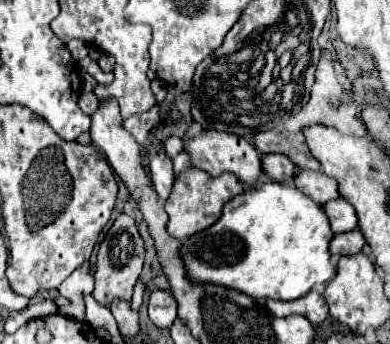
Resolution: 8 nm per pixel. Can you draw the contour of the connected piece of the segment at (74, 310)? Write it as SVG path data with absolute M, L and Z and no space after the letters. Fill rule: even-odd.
M82 263L78 269L72 271L70 279L64 279L58 287L58 293L70 301L68 309L60 309L58 313L66 317L74 317L78 321L84 321L84 295L90 295L94 289L92 279L92 267L90 263Z

